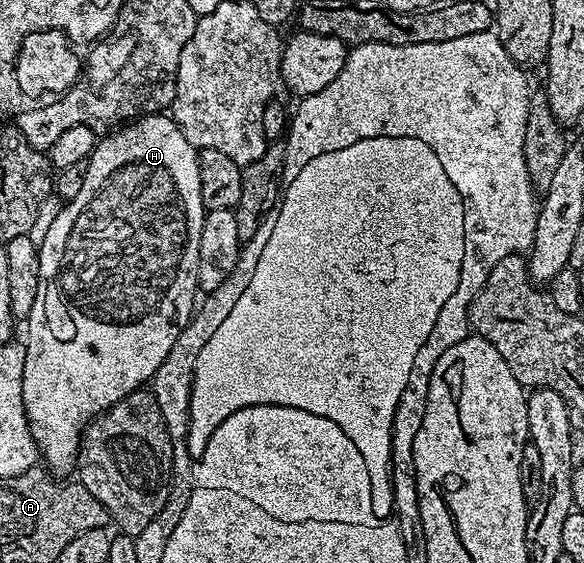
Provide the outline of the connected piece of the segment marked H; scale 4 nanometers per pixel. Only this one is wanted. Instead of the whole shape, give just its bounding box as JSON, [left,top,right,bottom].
[22,113,206,472]

